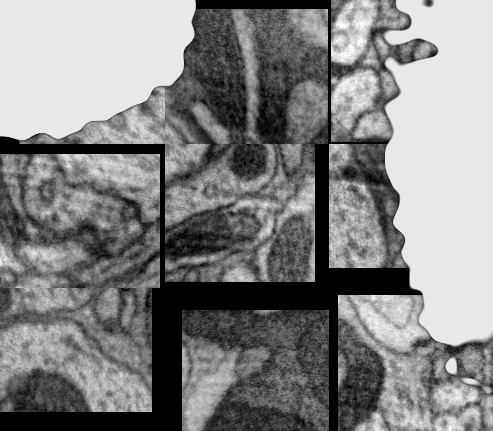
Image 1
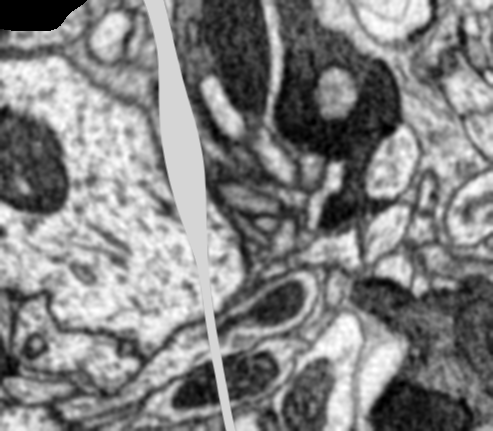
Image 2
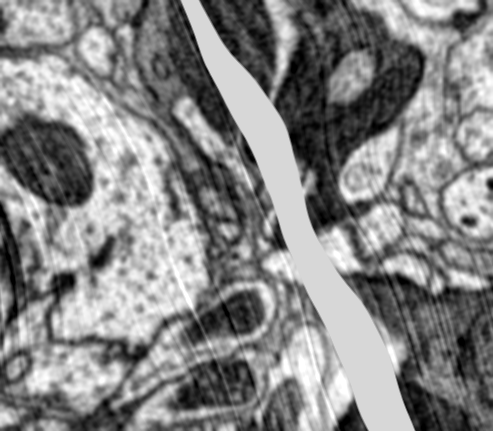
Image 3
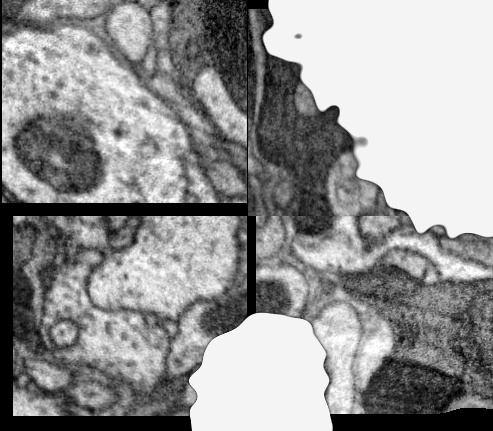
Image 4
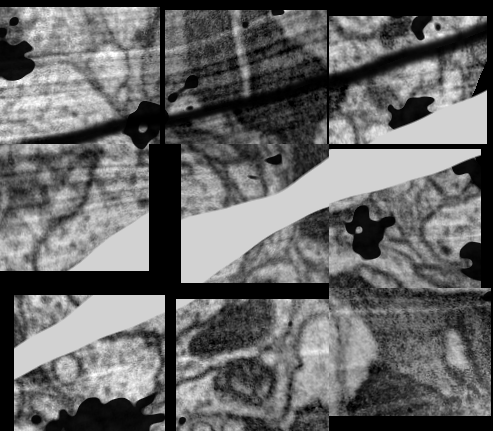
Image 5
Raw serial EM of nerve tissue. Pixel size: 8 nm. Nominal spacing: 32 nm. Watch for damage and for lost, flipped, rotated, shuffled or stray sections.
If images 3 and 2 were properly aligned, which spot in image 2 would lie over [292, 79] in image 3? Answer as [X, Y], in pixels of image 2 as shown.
[285, 91]

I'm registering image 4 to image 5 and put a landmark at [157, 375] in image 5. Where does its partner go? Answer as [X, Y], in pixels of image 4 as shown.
[168, 359]

